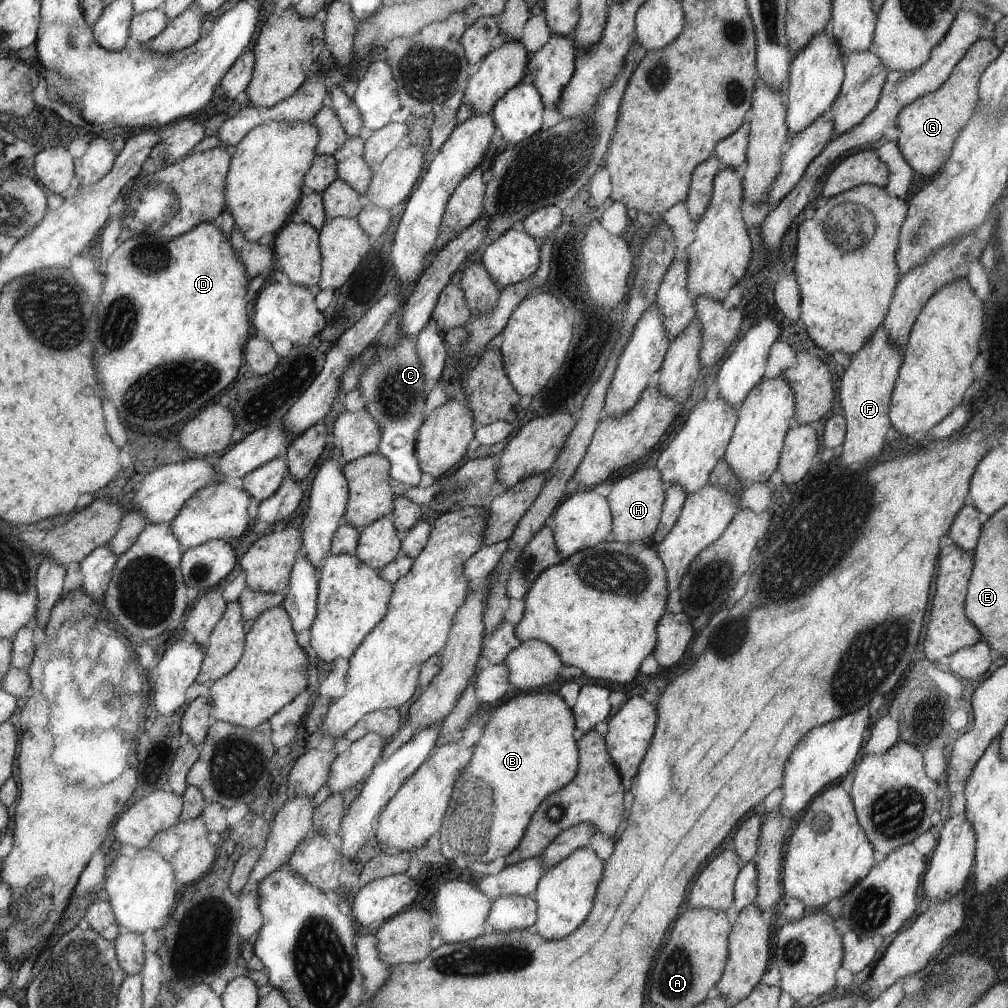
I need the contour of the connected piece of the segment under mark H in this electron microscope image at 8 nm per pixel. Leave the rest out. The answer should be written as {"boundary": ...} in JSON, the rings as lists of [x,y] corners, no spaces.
{"boundary":[[[644,468],[624,478],[619,478],[611,486],[607,499],[611,514],[615,517],[612,540],[619,543],[648,542],[662,523],[666,486],[661,472],[656,468]]]}

